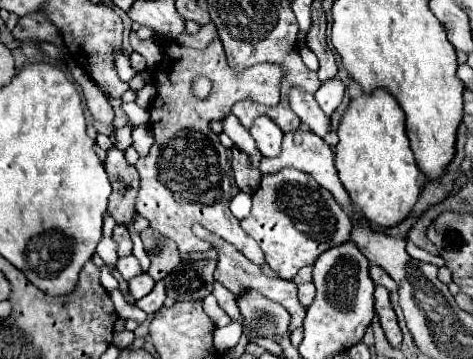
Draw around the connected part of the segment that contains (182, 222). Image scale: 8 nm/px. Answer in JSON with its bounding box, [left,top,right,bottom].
[135,38,285,266]

